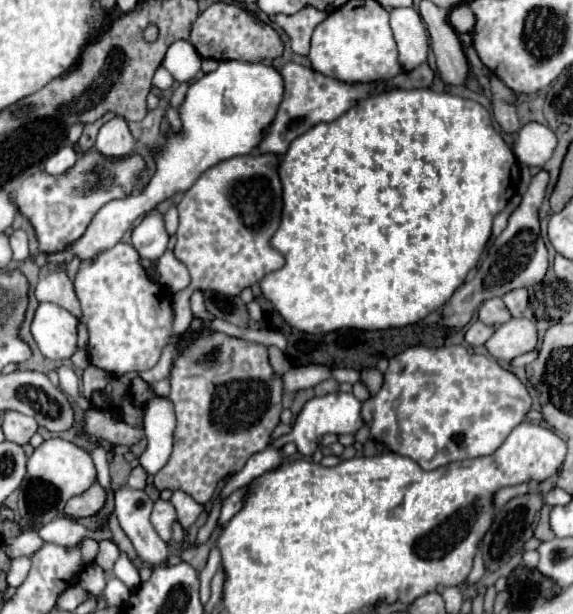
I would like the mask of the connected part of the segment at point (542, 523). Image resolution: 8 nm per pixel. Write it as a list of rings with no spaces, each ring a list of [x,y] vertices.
[[[544,506],[544,508],[542,508],[542,512],[540,512],[538,526],[534,528],[534,536],[536,536],[540,542],[554,538],[552,530],[550,530],[550,524],[548,524],[548,514],[550,514],[550,506]]]

